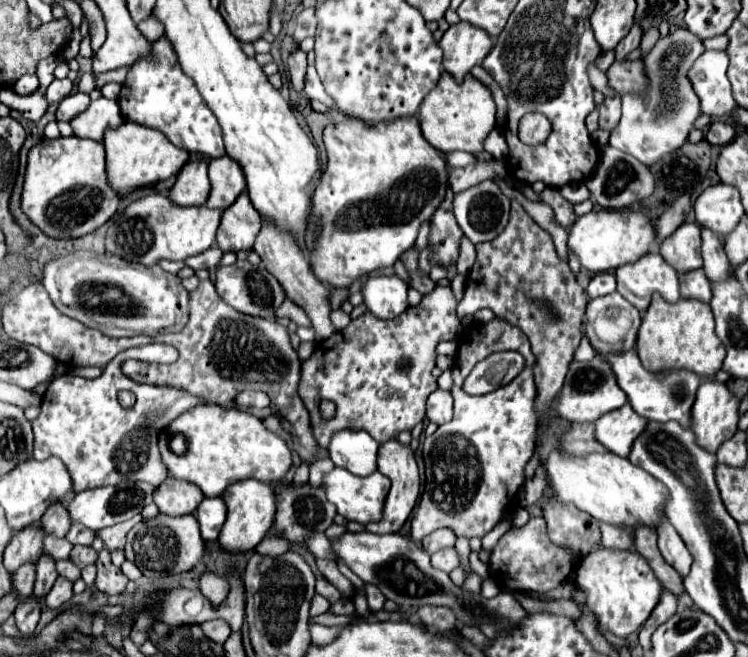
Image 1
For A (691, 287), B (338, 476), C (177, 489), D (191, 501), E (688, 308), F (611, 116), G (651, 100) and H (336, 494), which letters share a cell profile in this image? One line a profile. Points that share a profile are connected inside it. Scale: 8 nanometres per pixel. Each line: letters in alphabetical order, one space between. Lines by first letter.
A
B H
C D
E
F
G

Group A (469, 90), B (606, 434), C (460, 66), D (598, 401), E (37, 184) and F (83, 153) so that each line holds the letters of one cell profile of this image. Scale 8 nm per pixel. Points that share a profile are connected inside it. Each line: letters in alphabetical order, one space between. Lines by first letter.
A
B
C
D
E F

